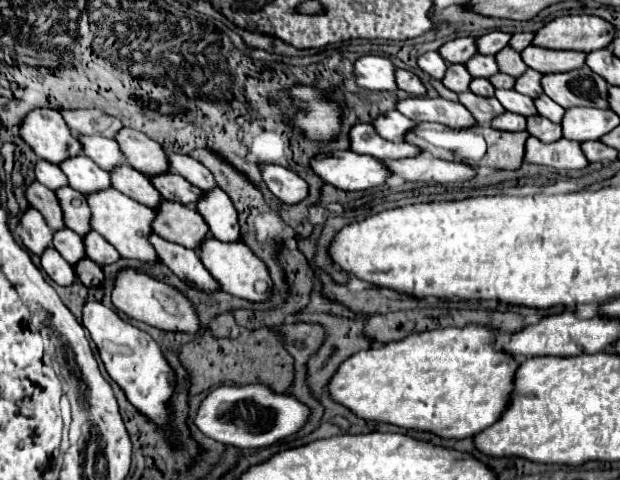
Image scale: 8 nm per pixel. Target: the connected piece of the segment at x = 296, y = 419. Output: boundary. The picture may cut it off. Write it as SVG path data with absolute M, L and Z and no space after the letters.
M264 384L218 386L202 400L194 424L204 436L224 446L234 446L240 450L256 450L280 442L286 436L298 432L304 426L308 414L310 410L298 400L294 400L288 392L274 394Z

